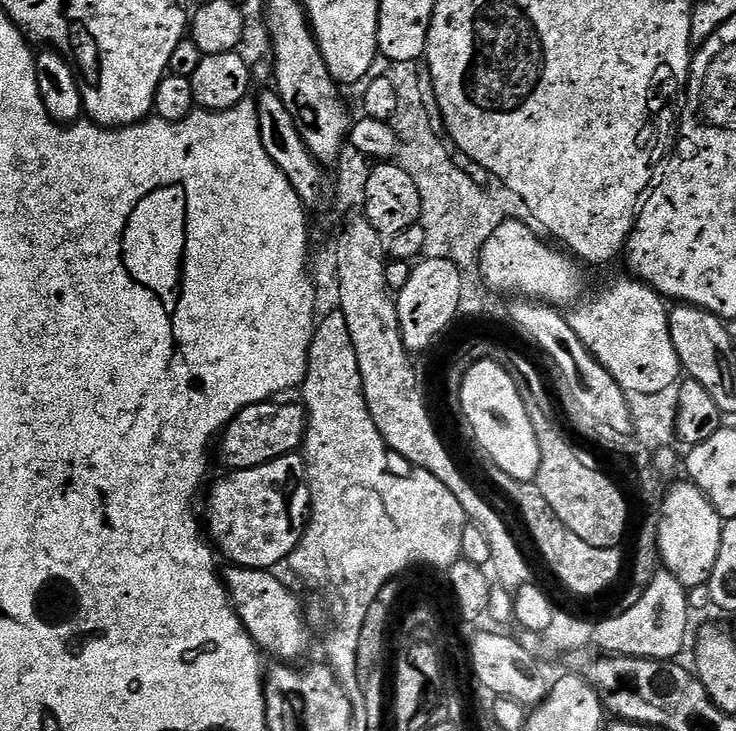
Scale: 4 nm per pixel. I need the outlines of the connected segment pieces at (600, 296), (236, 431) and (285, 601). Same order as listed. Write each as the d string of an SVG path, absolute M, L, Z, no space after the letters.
M625 274L586 300L573 316L567 317L568 324L621 390L655 394L678 384L682 369L678 350L674 350L674 338L670 338L670 308L665 297L654 291L651 284Z
M265 402L262 404L251 404L250 406L246 406L242 411L239 412L233 418L231 423L228 424L228 427L224 429L222 435L218 440L218 448L220 444L220 456L225 460L226 463L229 464L229 469L239 470L241 468L253 468L254 466L262 466L266 462L274 462L278 458L282 458L283 456L291 456L293 454L299 453L301 451L304 435L306 434L306 430L308 429L308 414L303 405L303 403L296 402L296 404L276 404L280 402Z
M233 564L229 565L228 568L227 571L223 571L222 579L244 628L255 641L257 647L267 655L270 653L274 657L282 659L279 661L299 661L296 659L302 657L309 650L312 640L299 598L276 576L277 573L269 569L243 568L240 565Z

